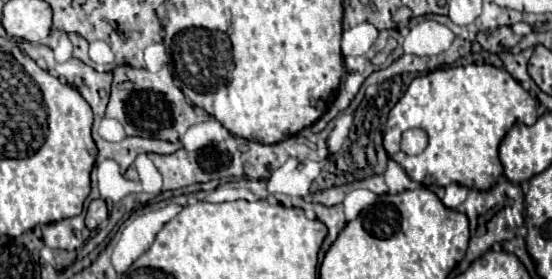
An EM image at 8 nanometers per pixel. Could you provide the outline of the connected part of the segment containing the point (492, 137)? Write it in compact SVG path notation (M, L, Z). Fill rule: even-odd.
M494 65L450 66L436 69L424 77L416 77L410 83L404 97L388 113L388 123L384 129L384 149L388 157L400 163L408 177L420 185L446 187L450 183L458 183L466 185L468 189L488 191L502 175L498 147L504 135L508 133L508 129L512 129L514 123L534 125L536 119L536 101L528 95L528 91L520 87L520 83L508 71L496 69ZM408 129L424 129L428 133L428 147L416 157L410 157L400 149L400 137Z

